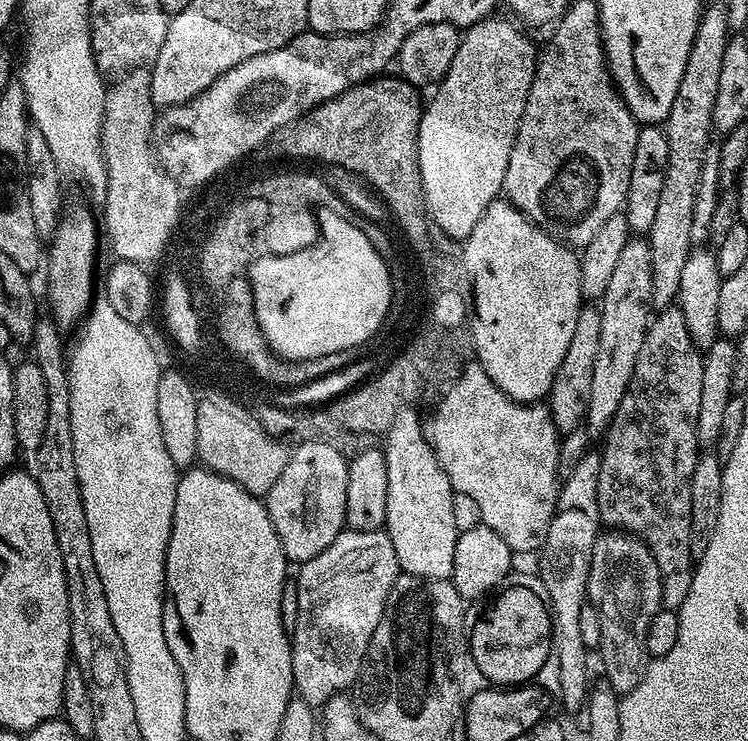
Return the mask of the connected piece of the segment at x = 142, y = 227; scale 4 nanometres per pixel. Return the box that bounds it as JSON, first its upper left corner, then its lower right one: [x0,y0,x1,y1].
[100,68,182,266]

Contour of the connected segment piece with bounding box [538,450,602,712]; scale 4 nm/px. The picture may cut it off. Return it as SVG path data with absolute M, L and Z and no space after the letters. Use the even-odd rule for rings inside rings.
M589 450L574 466L570 475L563 477L556 494L556 513L548 527L544 547L539 549L540 581L548 595L548 606L552 614L552 647L558 662L560 679L559 703L564 703L568 712L576 712L585 707L590 691L588 680L588 656L590 649L582 642L578 627L578 614L588 594L590 578L590 558L594 542L601 531L598 510L598 474L600 473L600 452Z

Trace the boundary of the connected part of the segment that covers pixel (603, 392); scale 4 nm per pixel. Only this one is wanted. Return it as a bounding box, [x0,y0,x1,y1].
[586,238,654,438]

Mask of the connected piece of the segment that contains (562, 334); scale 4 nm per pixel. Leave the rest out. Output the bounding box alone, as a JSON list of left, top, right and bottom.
[462,198,582,404]

